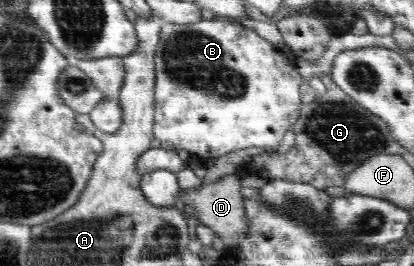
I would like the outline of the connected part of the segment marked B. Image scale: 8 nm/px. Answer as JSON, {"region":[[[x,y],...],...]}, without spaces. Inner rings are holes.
{"region":[[[217,16],[213,20],[200,20],[192,24],[171,24],[166,23],[162,26],[161,36],[158,46],[155,50],[155,93],[154,93],[154,140],[157,145],[166,145],[169,148],[188,150],[192,158],[200,161],[203,158],[218,158],[228,154],[233,150],[256,147],[259,152],[270,153],[278,148],[284,135],[288,132],[291,124],[288,120],[290,112],[300,110],[302,101],[300,99],[300,86],[302,86],[302,77],[293,59],[285,58],[281,50],[274,44],[258,36],[250,28],[246,28],[241,22],[234,19],[229,22],[222,20]]]}

